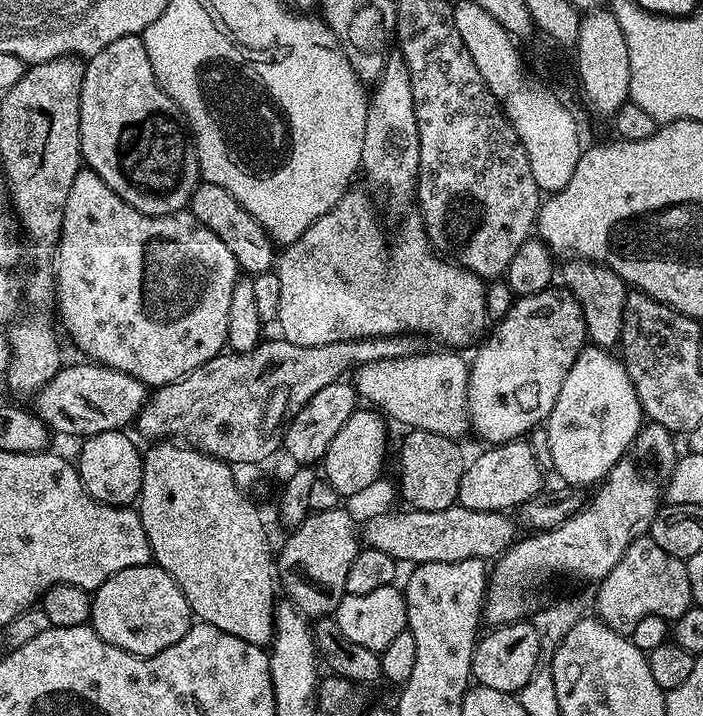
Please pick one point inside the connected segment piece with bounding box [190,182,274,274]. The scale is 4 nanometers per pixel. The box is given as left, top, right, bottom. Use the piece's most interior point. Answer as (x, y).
(210, 205)

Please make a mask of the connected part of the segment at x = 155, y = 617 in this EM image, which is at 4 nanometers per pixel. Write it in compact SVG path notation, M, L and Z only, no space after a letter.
M155 562L118 570L118 574L108 576L102 586L95 588L91 597L92 629L107 644L126 650L131 656L153 656L166 650L166 646L174 646L174 642L178 642L178 638L182 638L182 634L186 634L186 630L194 623L192 607L186 602L182 590L176 585L174 578L170 578L170 574L166 574L166 570L162 570Z

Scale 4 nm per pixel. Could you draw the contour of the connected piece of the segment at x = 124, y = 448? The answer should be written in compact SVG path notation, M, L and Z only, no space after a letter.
M124 430L94 433L81 443L84 445L80 448L80 457L74 460L82 486L103 504L128 506L140 495L144 481L144 456L126 433Z

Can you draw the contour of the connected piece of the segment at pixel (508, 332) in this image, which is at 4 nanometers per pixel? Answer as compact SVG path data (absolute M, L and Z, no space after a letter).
M549 286L540 292L519 297L512 303L505 316L487 333L486 339L475 349L476 357L470 360L466 416L470 421L470 428L482 439L488 440L484 442L489 445L506 444L509 440L527 437L527 432L535 424L543 425L547 421L558 398L558 390L562 390L566 374L574 364L574 358L585 345L583 310L572 291L564 286L556 287Z

